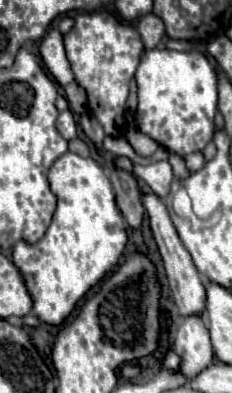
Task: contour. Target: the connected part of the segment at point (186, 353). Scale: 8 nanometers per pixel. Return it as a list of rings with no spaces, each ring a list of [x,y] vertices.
[[[202,315],[182,317],[182,323],[176,329],[174,353],[182,359],[182,373],[194,377],[214,361],[214,351],[208,335],[208,327]]]

